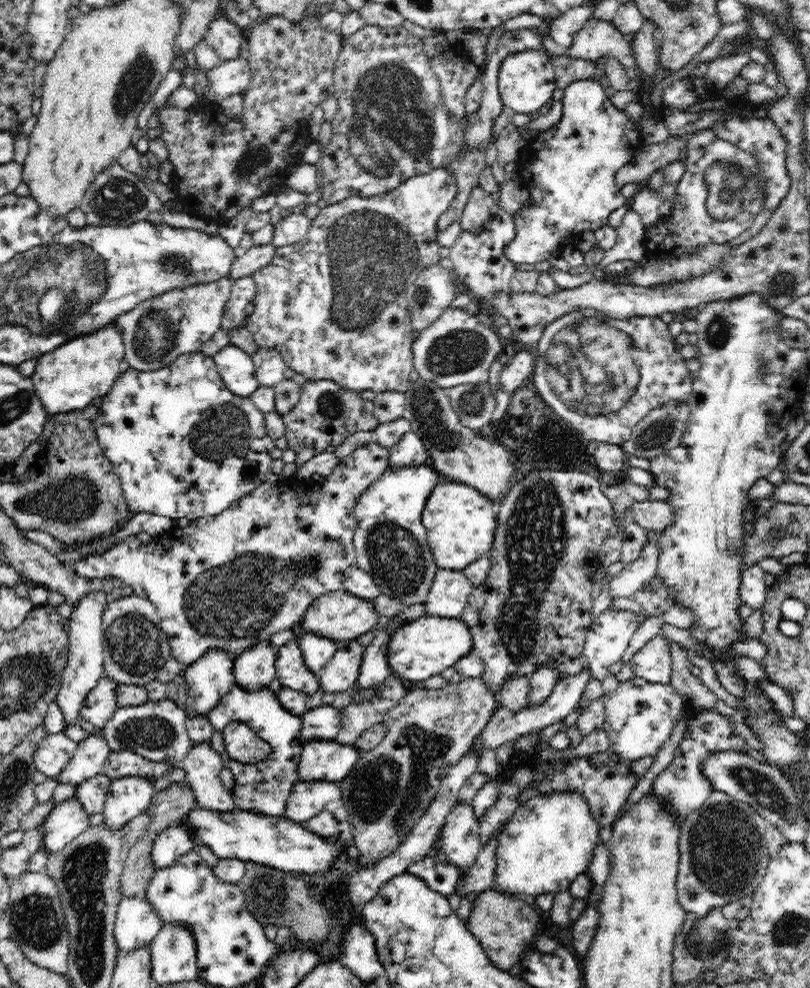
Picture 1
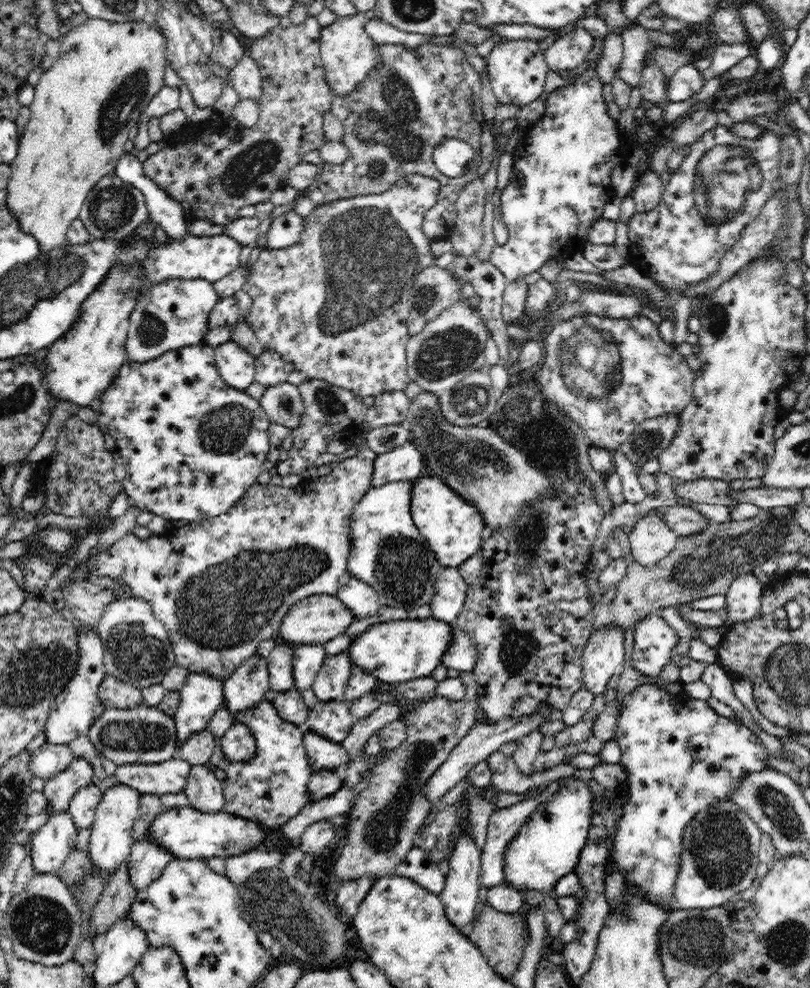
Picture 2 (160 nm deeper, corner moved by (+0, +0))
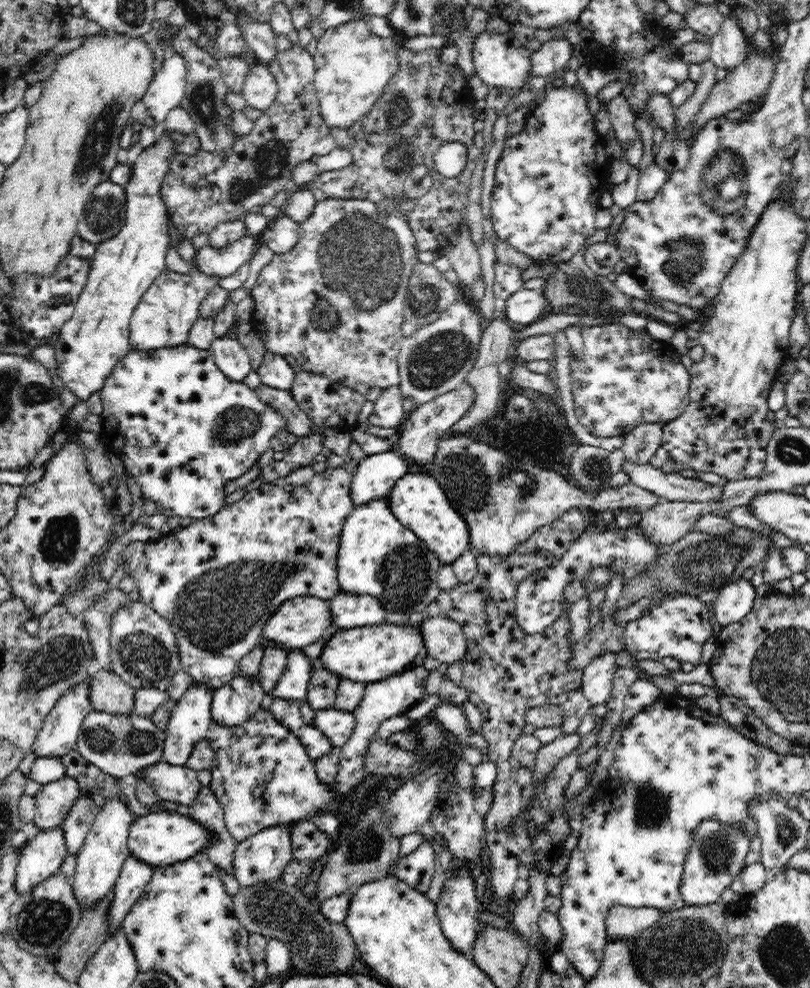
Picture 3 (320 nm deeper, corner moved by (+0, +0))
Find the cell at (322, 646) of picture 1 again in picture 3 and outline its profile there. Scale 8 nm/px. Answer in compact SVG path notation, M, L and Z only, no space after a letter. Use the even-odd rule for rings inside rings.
M294 650L288 653L286 669L276 687L267 694L270 694L273 700L305 700L312 674L310 659L301 650Z

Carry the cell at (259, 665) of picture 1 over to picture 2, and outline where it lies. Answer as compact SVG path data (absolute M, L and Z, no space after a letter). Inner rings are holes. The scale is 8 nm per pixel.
M252 655L244 659L229 680L223 681L223 702L230 713L244 712L264 701L269 690L266 659Z

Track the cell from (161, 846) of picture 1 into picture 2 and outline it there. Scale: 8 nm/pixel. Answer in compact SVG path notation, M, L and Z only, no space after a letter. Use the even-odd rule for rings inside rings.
M146 839L135 841L127 861L130 885L134 886L136 892L144 890L160 876L172 859L172 853L156 843Z

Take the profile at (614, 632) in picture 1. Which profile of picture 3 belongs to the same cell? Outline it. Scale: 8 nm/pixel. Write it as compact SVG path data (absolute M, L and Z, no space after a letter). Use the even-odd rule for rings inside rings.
M607 652L597 656L584 668L579 688L590 706L606 704L617 667L615 653Z

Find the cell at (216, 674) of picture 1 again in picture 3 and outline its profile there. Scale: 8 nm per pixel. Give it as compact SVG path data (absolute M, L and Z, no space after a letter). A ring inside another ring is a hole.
M197 684L194 688L184 692L182 698L177 700L176 706L171 710L167 724L167 735L164 740L162 760L182 767L187 764L194 745L207 736L208 729L213 723L210 716L212 692L214 692L214 689L207 688L206 685Z

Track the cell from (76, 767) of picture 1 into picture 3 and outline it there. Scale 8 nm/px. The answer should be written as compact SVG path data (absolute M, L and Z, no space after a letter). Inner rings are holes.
M62 777L57 781L42 785L35 794L35 819L33 824L40 831L60 827L68 817L73 804L80 796L78 781L72 777Z

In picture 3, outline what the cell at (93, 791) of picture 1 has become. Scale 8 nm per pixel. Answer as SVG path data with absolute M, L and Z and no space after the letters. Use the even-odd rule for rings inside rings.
M79 797L60 826L64 831L66 854L75 855L82 848L100 808L90 798Z

